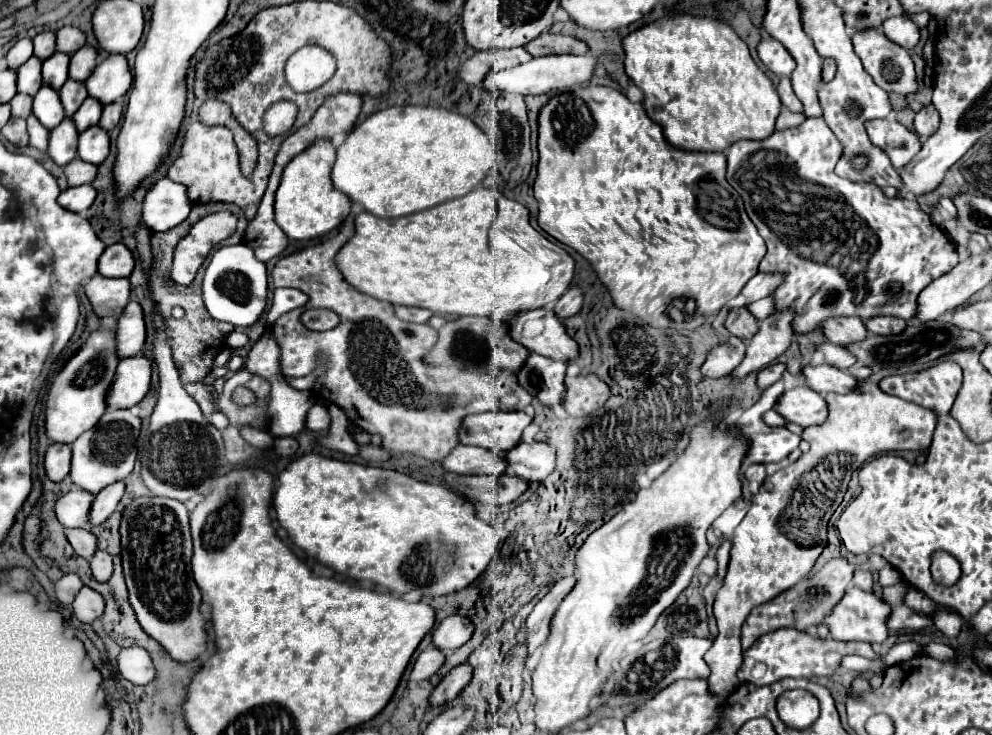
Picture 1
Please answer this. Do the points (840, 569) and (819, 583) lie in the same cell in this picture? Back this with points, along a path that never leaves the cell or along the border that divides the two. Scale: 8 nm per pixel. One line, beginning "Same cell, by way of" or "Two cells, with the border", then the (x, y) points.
Same cell, by way of (828, 570)

